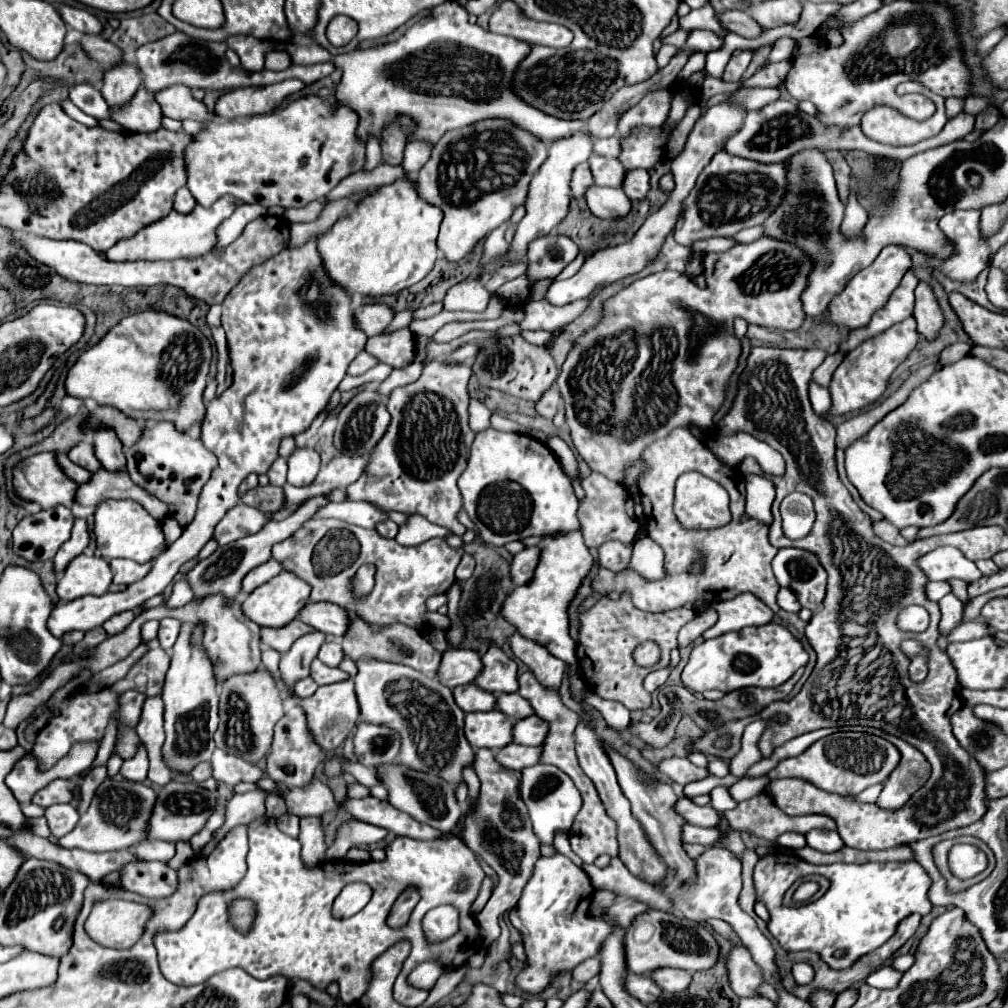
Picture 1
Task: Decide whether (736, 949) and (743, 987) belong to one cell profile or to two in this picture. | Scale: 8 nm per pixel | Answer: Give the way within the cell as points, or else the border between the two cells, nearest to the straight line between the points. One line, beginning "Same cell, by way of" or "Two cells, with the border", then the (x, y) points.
Same cell, by way of (737, 968)

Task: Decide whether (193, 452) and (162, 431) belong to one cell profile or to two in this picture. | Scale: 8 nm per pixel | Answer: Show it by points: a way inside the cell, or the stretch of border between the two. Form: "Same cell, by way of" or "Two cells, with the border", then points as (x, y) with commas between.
Same cell, by way of (179, 445)

